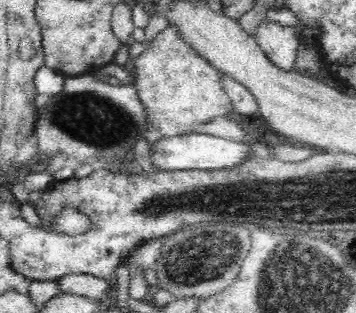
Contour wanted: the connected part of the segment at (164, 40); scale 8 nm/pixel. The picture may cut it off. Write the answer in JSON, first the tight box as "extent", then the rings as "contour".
{"extent":[130,25,233,145],"contour":[[[169,25],[162,29],[149,46],[132,59],[130,66],[135,73],[134,87],[144,104],[147,117],[146,141],[152,145],[160,138],[190,134],[196,126],[212,118],[228,118],[233,107],[221,84],[224,73],[200,57]]]}

